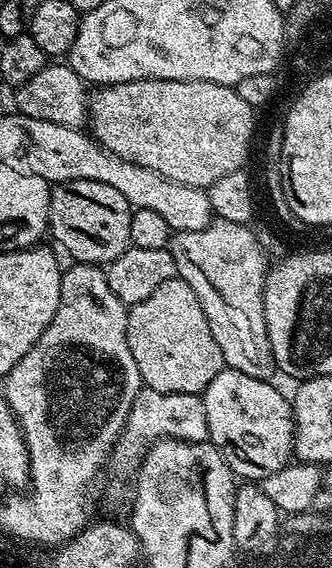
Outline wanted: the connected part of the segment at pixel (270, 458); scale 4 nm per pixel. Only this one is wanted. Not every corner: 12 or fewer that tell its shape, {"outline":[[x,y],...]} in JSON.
{"outline":[[223,368],[202,391],[209,440],[260,483],[293,457],[292,402]]}

